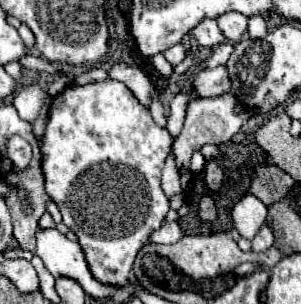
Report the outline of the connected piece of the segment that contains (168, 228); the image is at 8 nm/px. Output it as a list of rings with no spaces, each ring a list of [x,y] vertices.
[[[162,222],[162,226],[158,230],[154,230],[150,234],[150,242],[152,244],[174,244],[182,238],[182,232],[180,232],[180,226],[178,222]]]

